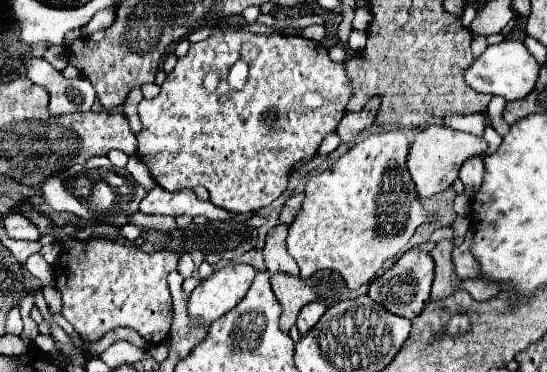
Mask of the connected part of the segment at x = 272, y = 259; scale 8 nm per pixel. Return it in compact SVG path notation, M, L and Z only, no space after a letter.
M276 225L266 235L264 261L266 261L268 273L284 271L290 275L298 275L298 265L286 247L286 235L288 235L288 225Z

